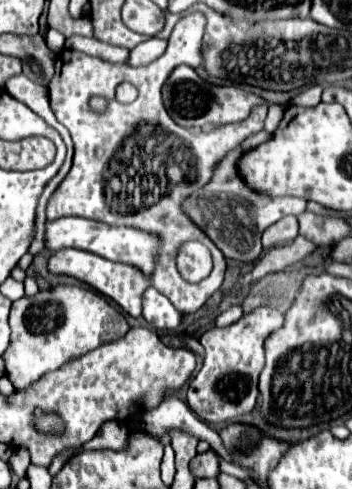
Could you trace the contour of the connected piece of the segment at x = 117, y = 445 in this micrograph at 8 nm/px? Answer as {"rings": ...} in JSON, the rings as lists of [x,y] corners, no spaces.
{"rings":[[[107,421],[99,433],[89,441],[85,443],[79,451],[85,451],[85,449],[111,449],[111,451],[125,451],[127,447],[127,429],[125,429],[125,423],[121,421]]]}

